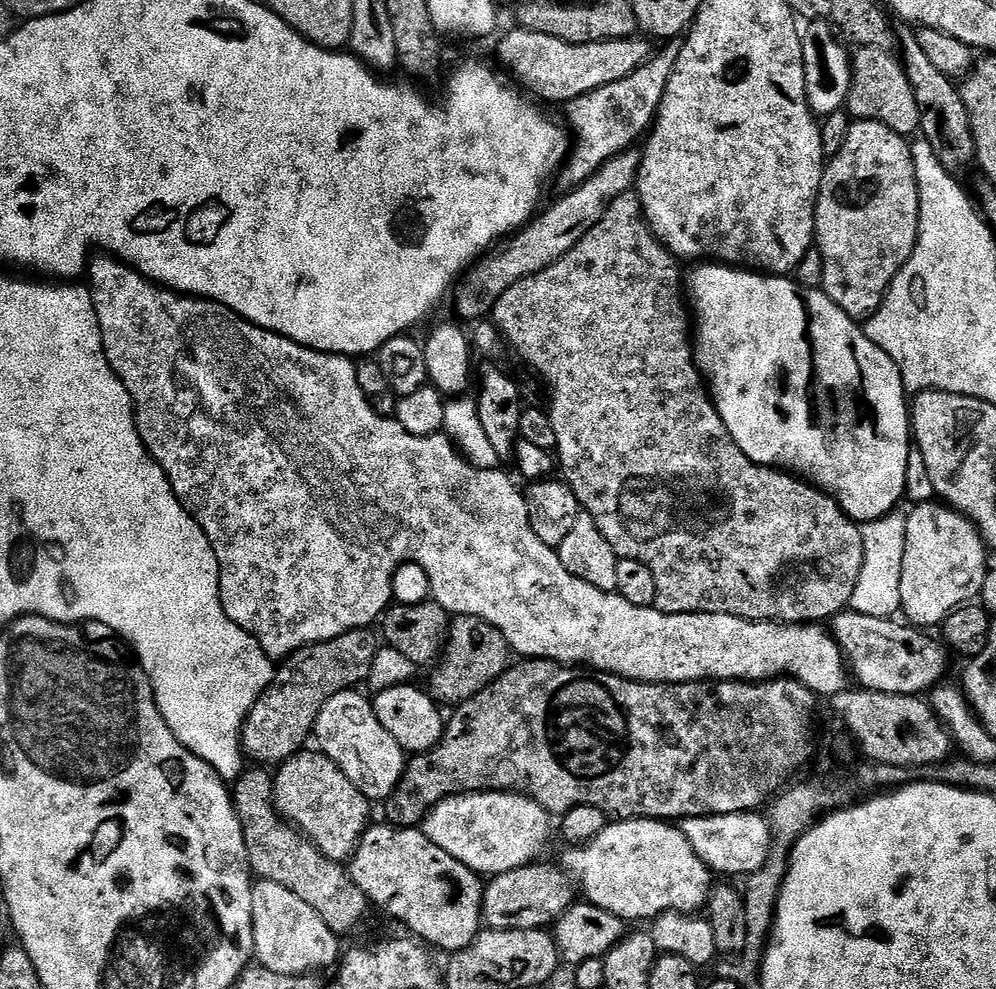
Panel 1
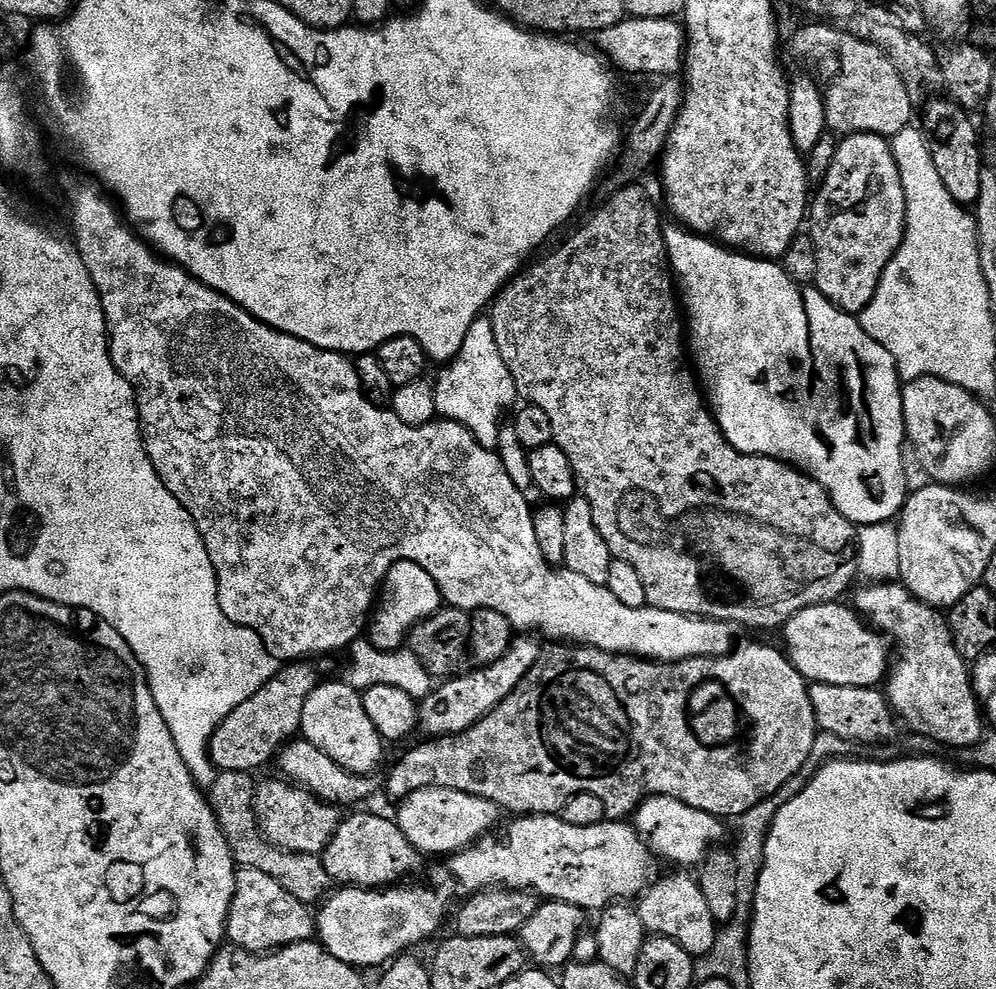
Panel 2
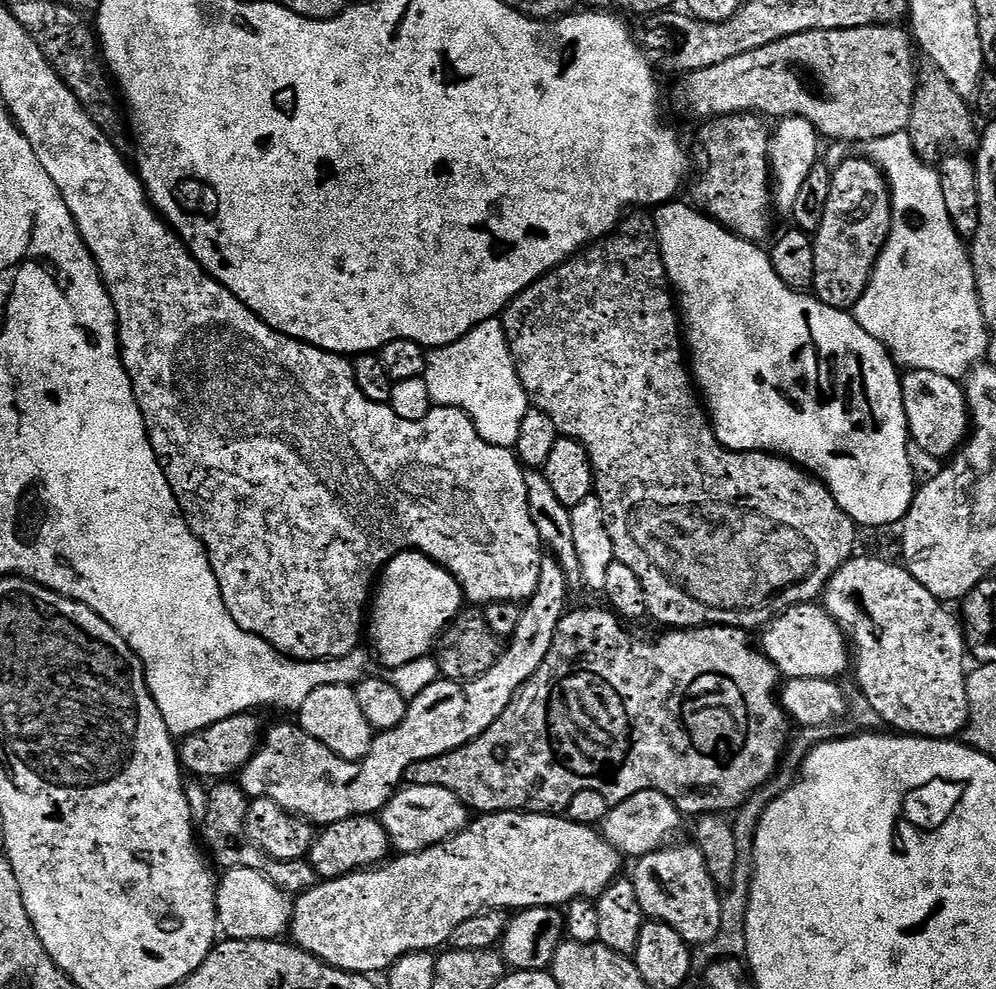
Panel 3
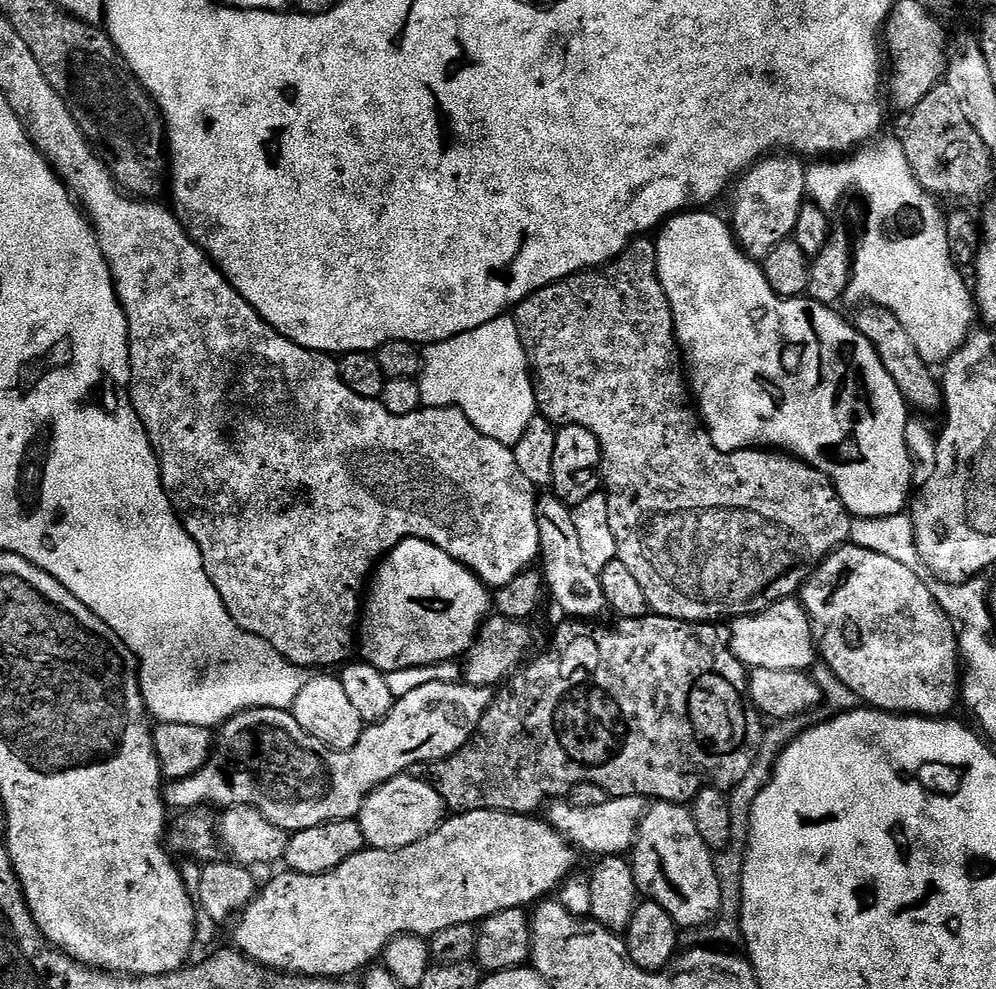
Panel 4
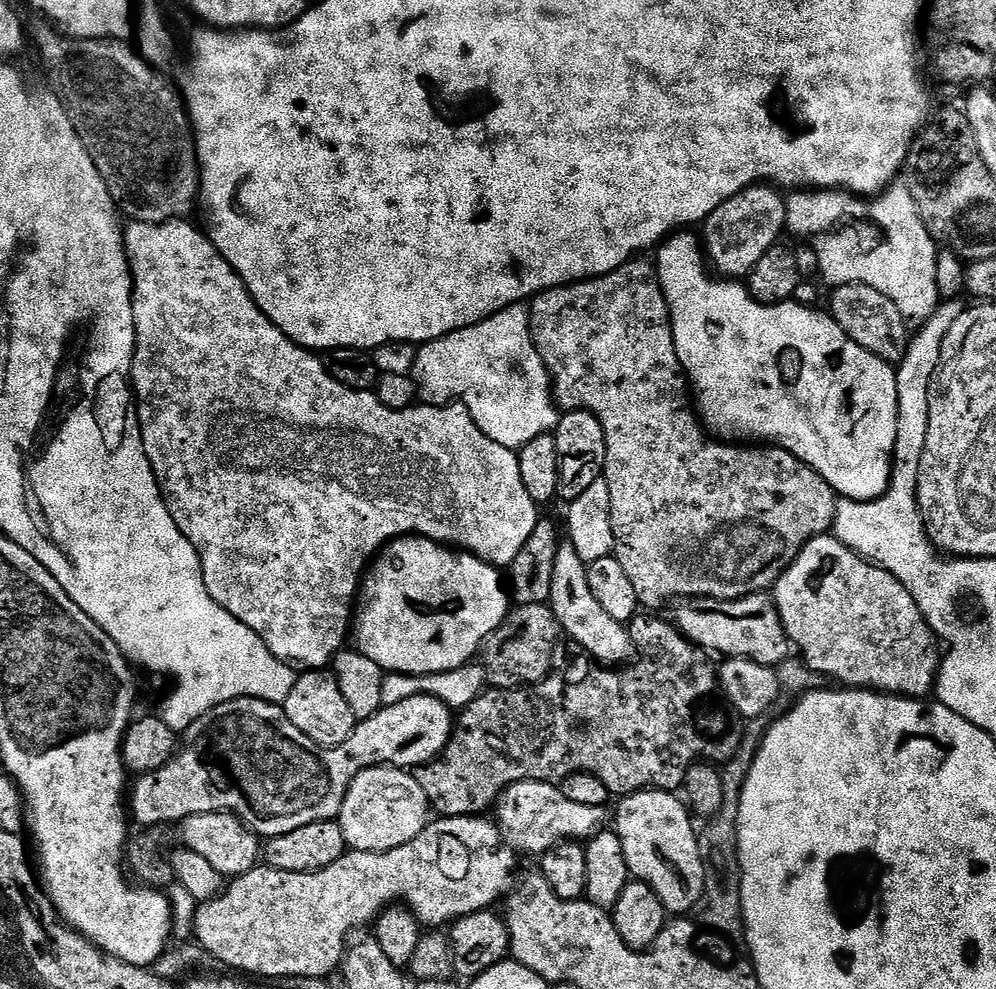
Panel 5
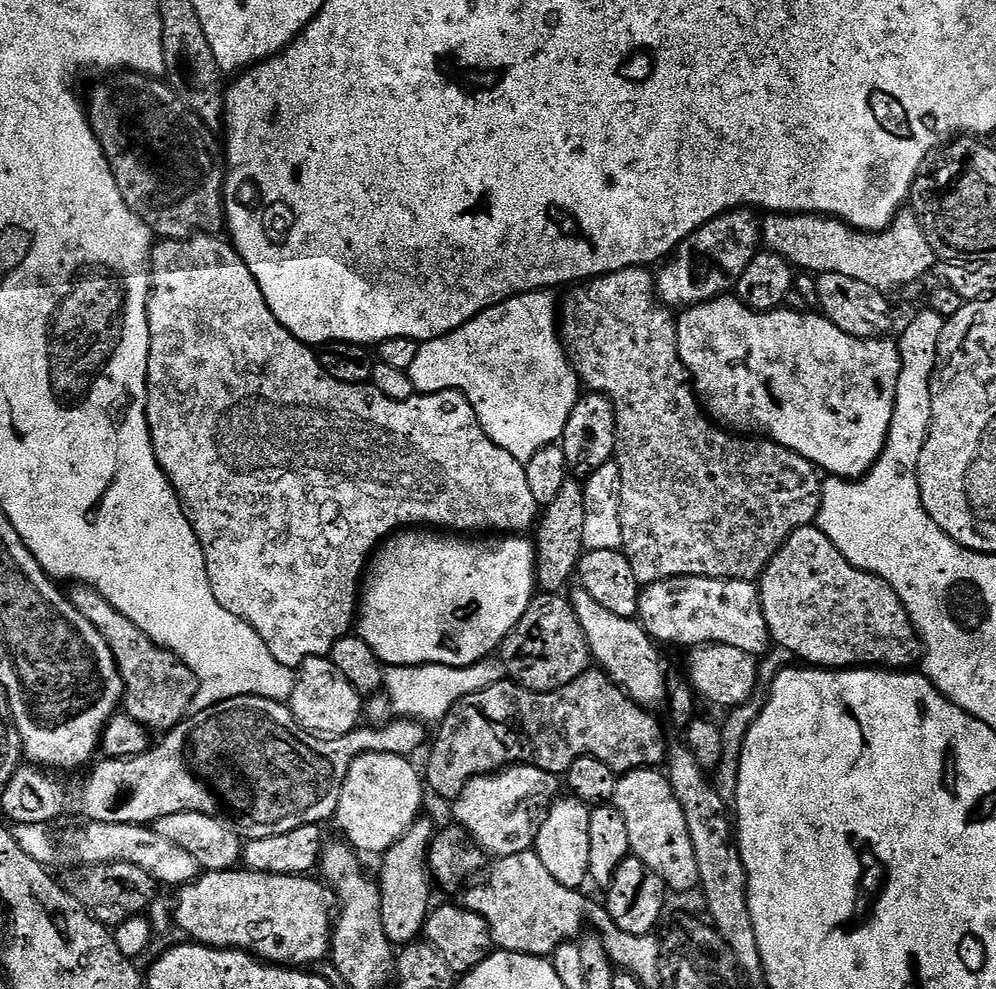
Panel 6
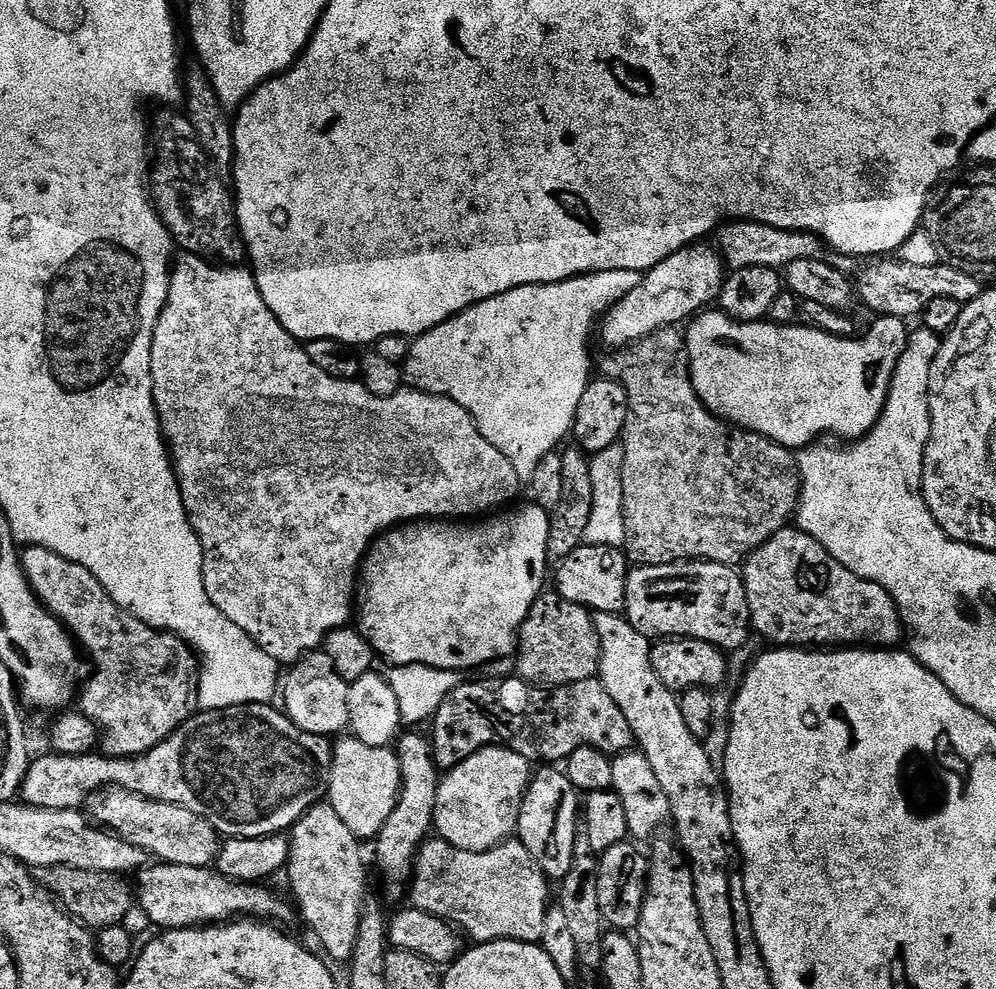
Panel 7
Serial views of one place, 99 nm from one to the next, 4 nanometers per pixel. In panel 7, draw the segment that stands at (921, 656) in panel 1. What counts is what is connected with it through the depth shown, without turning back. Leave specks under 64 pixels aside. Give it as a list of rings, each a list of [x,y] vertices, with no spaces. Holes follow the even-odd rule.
[[[681,560],[678,564],[636,566],[628,574],[626,598],[626,619],[656,638],[705,640],[731,650],[742,647],[754,632],[743,575],[731,564]]]

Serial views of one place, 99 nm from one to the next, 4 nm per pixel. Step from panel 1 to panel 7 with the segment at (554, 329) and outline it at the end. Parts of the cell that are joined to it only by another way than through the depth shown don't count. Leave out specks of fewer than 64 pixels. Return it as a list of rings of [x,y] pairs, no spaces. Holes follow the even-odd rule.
[[[679,327],[662,328],[653,336],[647,336],[645,340],[637,340],[636,343],[626,348],[612,350],[608,357],[601,362],[600,368],[609,380],[616,380],[628,392],[628,424],[624,428],[622,443],[624,446],[624,517],[628,527],[626,541],[626,555],[633,565],[662,566],[663,564],[678,564],[681,560],[709,560],[719,564],[743,565],[748,555],[758,546],[762,546],[778,530],[789,527],[790,521],[795,517],[800,502],[802,491],[802,472],[789,449],[784,448],[778,442],[770,438],[750,432],[747,428],[737,428],[735,424],[721,420],[719,416],[709,412],[692,385],[692,371],[690,370],[690,358],[688,357],[688,342],[685,333]]]

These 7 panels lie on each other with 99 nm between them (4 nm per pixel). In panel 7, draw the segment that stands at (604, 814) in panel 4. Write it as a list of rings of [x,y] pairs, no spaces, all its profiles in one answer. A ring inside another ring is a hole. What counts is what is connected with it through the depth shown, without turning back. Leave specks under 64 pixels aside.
[[[484,748],[443,773],[432,819],[439,839],[458,850],[485,852],[517,835],[524,793],[532,783],[533,765],[508,748]]]

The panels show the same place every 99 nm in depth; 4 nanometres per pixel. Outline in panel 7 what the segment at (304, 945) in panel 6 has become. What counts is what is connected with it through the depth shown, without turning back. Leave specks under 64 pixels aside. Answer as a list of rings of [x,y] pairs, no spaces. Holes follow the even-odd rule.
[[[156,862],[145,867],[139,876],[139,911],[144,911],[149,922],[157,924],[160,930],[222,924],[233,918],[263,918],[272,922],[290,919],[292,910],[294,914],[293,905],[279,900],[270,889],[264,888],[268,886],[263,883],[244,884],[241,880],[231,880],[215,867],[199,868]]]

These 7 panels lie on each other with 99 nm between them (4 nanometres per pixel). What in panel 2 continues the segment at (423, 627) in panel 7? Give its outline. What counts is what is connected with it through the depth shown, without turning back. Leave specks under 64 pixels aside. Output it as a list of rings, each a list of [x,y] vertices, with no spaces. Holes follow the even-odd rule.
[[[400,560],[388,571],[388,577],[384,579],[378,607],[366,632],[367,639],[371,640],[378,650],[399,652],[411,637],[413,628],[422,621],[429,620],[441,607],[440,587],[434,582],[434,578],[430,578],[430,574],[420,564]]]

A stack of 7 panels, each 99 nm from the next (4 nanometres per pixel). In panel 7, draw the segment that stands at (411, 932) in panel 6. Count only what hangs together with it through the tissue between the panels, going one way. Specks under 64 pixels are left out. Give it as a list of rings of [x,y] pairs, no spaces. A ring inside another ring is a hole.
[[[420,730],[405,731],[395,741],[394,751],[400,763],[400,797],[394,806],[394,814],[390,814],[386,826],[382,826],[379,836],[375,837],[374,845],[380,872],[388,883],[388,896],[392,900],[400,900],[403,896],[405,899],[406,889],[414,875],[420,845],[429,839],[434,828],[432,819],[442,772],[432,750],[431,739],[425,733],[423,736]]]

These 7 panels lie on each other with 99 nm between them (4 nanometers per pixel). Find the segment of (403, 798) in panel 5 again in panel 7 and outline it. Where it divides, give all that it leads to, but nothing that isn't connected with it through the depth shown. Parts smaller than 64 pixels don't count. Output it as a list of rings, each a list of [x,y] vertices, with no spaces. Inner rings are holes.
[[[355,738],[344,739],[337,739],[332,749],[326,800],[353,834],[361,842],[368,842],[379,836],[390,814],[394,814],[394,806],[400,797],[400,763],[391,747],[379,748]]]

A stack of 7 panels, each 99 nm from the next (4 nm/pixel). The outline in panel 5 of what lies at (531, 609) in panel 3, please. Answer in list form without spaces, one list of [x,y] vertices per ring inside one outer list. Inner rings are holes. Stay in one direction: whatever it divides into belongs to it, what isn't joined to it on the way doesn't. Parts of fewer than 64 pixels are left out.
[[[415,696],[414,698],[406,698],[406,702],[398,702],[397,704],[389,704],[380,708],[374,715],[357,723],[356,729],[350,734],[350,738],[346,742],[342,742],[336,748],[327,748],[318,742],[314,742],[310,738],[306,738],[306,734],[302,734],[302,730],[298,730],[298,726],[294,726],[294,722],[290,722],[290,718],[286,718],[283,707],[278,704],[271,704],[265,700],[258,698],[238,698],[230,702],[222,702],[218,706],[214,706],[206,714],[202,714],[202,718],[198,718],[198,722],[194,722],[182,736],[182,747],[177,751],[172,759],[168,760],[166,766],[162,766],[156,772],[145,772],[139,777],[140,780],[131,785],[130,788],[130,816],[133,821],[136,820],[143,826],[169,826],[175,822],[182,822],[186,817],[194,814],[210,814],[211,812],[233,812],[238,819],[244,821],[257,836],[261,838],[271,838],[281,836],[282,834],[290,834],[290,830],[298,830],[298,826],[310,826],[310,822],[318,822],[319,820],[336,820],[342,810],[342,804],[346,798],[346,794],[350,790],[350,786],[354,782],[354,778],[358,778],[358,774],[362,774],[362,770],[370,770],[371,768],[403,768],[405,770],[415,770],[422,764],[428,764],[435,756],[439,756],[441,750],[448,745],[448,739],[452,737],[454,727],[454,712],[448,705],[443,704],[438,698],[433,696]]]

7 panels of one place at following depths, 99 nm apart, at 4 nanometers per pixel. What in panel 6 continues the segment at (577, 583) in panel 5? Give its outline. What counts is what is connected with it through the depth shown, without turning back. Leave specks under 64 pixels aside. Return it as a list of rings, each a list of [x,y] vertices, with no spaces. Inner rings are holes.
[[[573,587],[570,592],[570,599],[574,614],[578,614],[578,622],[586,634],[586,642],[592,651],[593,661],[599,665],[602,671],[605,672],[631,700],[636,701],[636,703],[641,706],[653,706],[652,704],[658,703],[663,696],[665,699],[664,668],[660,665],[659,650],[661,651],[661,649],[658,647],[657,641],[648,635],[648,632],[644,629],[644,625],[635,619],[627,620],[626,618],[618,618],[618,614],[610,614],[610,610],[606,610],[606,606],[598,606],[598,602],[594,602],[594,598],[590,598],[590,594],[586,594],[586,590],[582,587]]]

